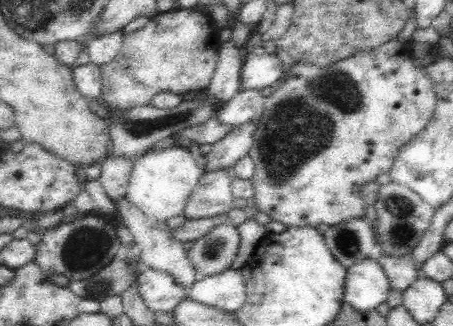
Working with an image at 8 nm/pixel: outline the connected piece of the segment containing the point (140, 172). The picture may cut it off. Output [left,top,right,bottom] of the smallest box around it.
[125,145,201,224]

